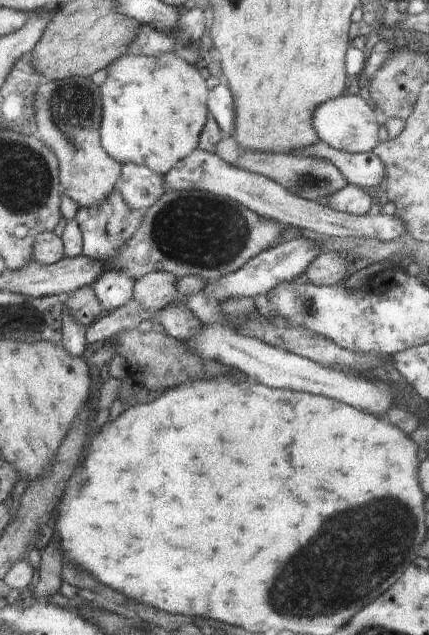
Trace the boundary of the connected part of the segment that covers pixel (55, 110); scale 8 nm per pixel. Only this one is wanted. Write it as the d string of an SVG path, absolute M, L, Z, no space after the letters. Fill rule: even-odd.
M71 77L48 81L37 93L37 136L55 151L60 161L65 194L81 207L99 207L118 187L124 165L113 159L102 143L104 96L91 78Z

